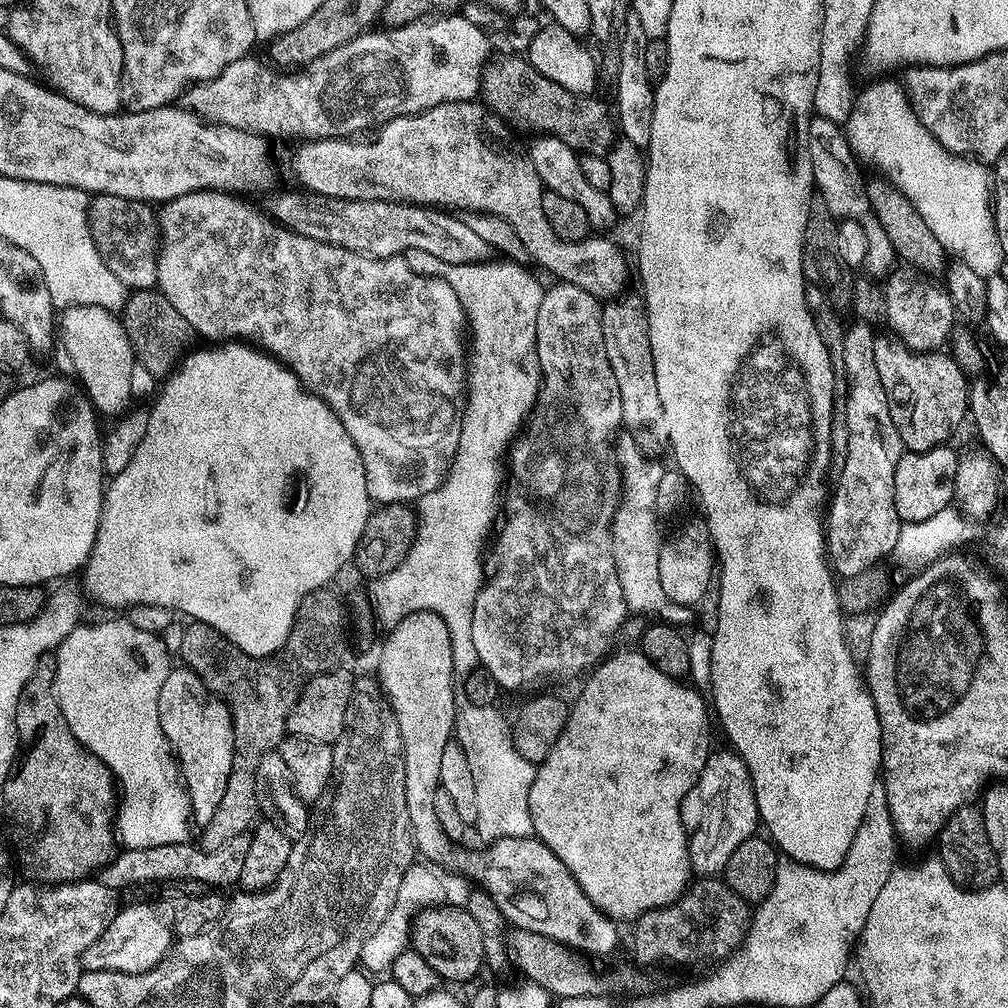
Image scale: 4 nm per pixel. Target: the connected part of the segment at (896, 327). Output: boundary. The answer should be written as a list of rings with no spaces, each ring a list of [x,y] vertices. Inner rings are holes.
[[[893,271],[883,281],[882,287],[886,298],[886,314],[884,319],[891,335],[902,341],[912,352],[939,352],[945,347],[951,332],[954,311],[952,299],[947,291],[940,288],[939,283],[933,282],[929,277],[915,271]]]

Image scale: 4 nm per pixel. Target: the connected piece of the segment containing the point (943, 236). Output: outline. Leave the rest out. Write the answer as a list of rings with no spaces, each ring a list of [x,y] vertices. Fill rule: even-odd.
[[[880,78],[877,84],[855,93],[848,120],[842,126],[853,155],[861,165],[869,164],[870,167],[877,168],[880,171],[877,173],[912,203],[914,210],[926,218],[926,226],[930,226],[934,238],[942,242],[945,253],[952,255],[953,252],[956,255],[953,257],[959,263],[970,266],[974,274],[985,278],[997,275],[1000,267],[1006,263],[1006,254],[996,233],[994,192],[990,187],[989,169],[987,172],[984,169],[987,167],[981,161],[951,152],[940,144],[917,118],[907,91],[899,83],[896,85],[890,80],[892,79]]]

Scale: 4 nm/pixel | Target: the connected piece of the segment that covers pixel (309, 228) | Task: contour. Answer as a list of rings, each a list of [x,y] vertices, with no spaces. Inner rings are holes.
[[[299,190],[284,192],[272,200],[270,212],[279,223],[316,240],[325,240],[328,244],[342,245],[343,248],[361,252],[363,256],[400,256],[410,250],[422,250],[442,258],[442,262],[451,264],[483,264],[489,259],[490,247],[485,239],[460,222],[455,214],[441,210],[436,206],[422,204],[399,204],[393,200],[339,200],[329,196],[319,196],[316,192]]]

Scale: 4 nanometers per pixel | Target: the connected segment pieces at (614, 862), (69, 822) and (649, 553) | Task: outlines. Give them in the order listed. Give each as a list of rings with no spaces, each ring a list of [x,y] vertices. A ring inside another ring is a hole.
[[[620,652],[617,656],[609,655],[599,661],[591,669],[592,677],[584,684],[584,689],[576,696],[576,701],[571,701],[568,709],[568,721],[558,734],[558,742],[546,754],[541,764],[536,765],[534,774],[534,786],[530,786],[530,818],[532,830],[536,839],[550,849],[570,870],[572,877],[578,882],[578,886],[594,902],[599,912],[605,912],[617,922],[635,922],[642,914],[646,914],[655,908],[664,908],[672,904],[677,898],[684,895],[693,875],[692,861],[688,859],[689,833],[684,833],[684,820],[680,817],[680,807],[684,804],[684,795],[697,787],[702,770],[706,766],[706,758],[710,751],[708,745],[708,716],[710,720],[710,708],[704,700],[692,688],[687,688],[675,676],[667,676],[661,668],[656,667],[652,661],[644,657],[643,652]]]
[[[52,654],[44,655],[34,664],[21,690],[21,697],[18,698],[16,724],[22,755],[2,789],[4,816],[12,831],[11,851],[19,867],[20,864],[24,867],[28,875],[25,877],[44,886],[87,880],[94,870],[109,864],[118,851],[118,780],[89,748],[77,742],[71,724],[66,722],[64,712],[60,709],[60,701],[54,691],[55,684],[56,657]]]
[[[627,434],[615,437],[614,459],[620,468],[622,497],[612,518],[612,553],[616,559],[618,582],[622,582],[624,597],[633,613],[669,607],[670,601],[662,590],[662,582],[658,582],[658,554],[662,535],[660,536],[661,521],[656,510],[656,495],[658,482],[666,471],[665,465],[644,456],[638,450],[634,438]]]

